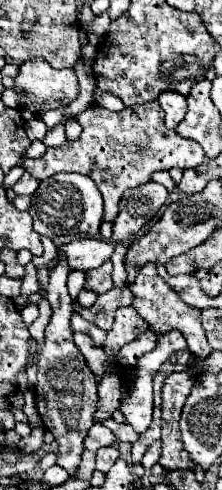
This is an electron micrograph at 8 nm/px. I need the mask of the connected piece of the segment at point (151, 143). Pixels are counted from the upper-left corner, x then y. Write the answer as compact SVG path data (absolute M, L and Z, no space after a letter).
M146 102L146 104L140 104L140 106L134 106L134 108L124 108L122 112L110 112L98 104L92 104L88 106L88 110L84 110L80 116L78 116L78 122L82 124L82 136L76 140L76 142L66 142L62 144L60 148L48 148L40 158L26 158L22 168L32 174L36 180L44 180L52 174L58 174L58 172L76 172L76 174L84 174L84 176L90 176L102 198L104 198L104 220L106 222L114 222L116 214L118 214L118 202L122 198L122 194L128 190L128 188L136 188L140 184L146 184L150 180L150 174L152 172L158 172L158 170L170 170L170 168L196 168L204 162L204 152L200 148L198 142L194 140L188 140L188 138L182 138L178 136L178 132L174 130L168 130L164 126L164 110L158 106L158 102Z

